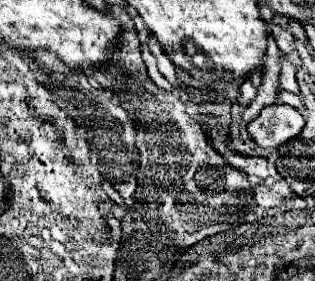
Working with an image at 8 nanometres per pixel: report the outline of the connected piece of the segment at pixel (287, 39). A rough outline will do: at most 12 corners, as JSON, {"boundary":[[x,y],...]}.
{"boundary":[[272,24],[270,32],[278,48],[290,54],[292,32],[288,26]]}

